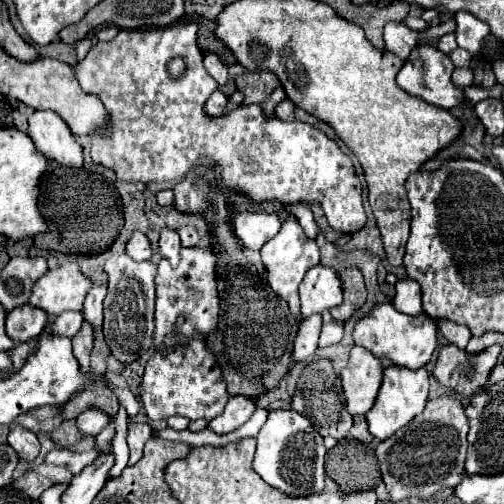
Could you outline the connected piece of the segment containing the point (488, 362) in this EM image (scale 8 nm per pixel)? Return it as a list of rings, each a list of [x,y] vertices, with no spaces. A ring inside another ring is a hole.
[[[447,344],[439,350],[433,376],[441,386],[447,386],[463,398],[471,398],[485,388],[499,354],[501,346],[489,346],[479,354],[467,354],[465,350]]]

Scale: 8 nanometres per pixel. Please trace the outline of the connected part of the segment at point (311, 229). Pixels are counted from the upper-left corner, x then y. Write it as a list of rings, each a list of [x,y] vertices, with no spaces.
[[[285,204],[285,208],[297,216],[301,228],[305,230],[305,236],[309,236],[309,240],[317,240],[319,230],[317,230],[317,224],[313,220],[309,206],[305,206],[305,204]]]

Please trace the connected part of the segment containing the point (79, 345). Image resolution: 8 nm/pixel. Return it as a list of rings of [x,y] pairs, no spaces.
[[[85,322],[83,328],[81,328],[81,334],[77,334],[73,338],[73,354],[75,354],[83,374],[89,372],[89,354],[91,354],[91,350],[93,350],[93,330]]]

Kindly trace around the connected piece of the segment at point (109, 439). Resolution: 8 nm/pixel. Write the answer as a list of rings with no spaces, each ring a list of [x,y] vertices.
[[[111,420],[95,438],[95,450],[99,450],[99,454],[103,454],[111,444],[113,444],[113,438],[115,438],[115,420]]]

